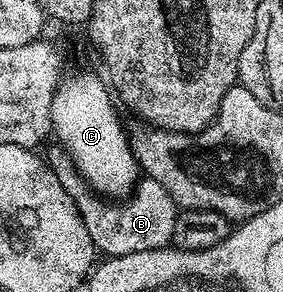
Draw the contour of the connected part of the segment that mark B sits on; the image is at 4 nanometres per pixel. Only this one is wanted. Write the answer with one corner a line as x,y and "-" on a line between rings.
54,145
50,152
45,152
44,158
49,163
52,173
64,185
68,197
76,205
80,217
84,221
84,229
88,229
88,237
92,237
95,248
103,251
103,256
127,255
141,251
155,251
157,247
171,246
172,229
176,225
176,217
180,210
173,197
160,185
160,181
139,178
135,188
121,201
111,201
92,193
92,188
86,178
76,169
65,147

